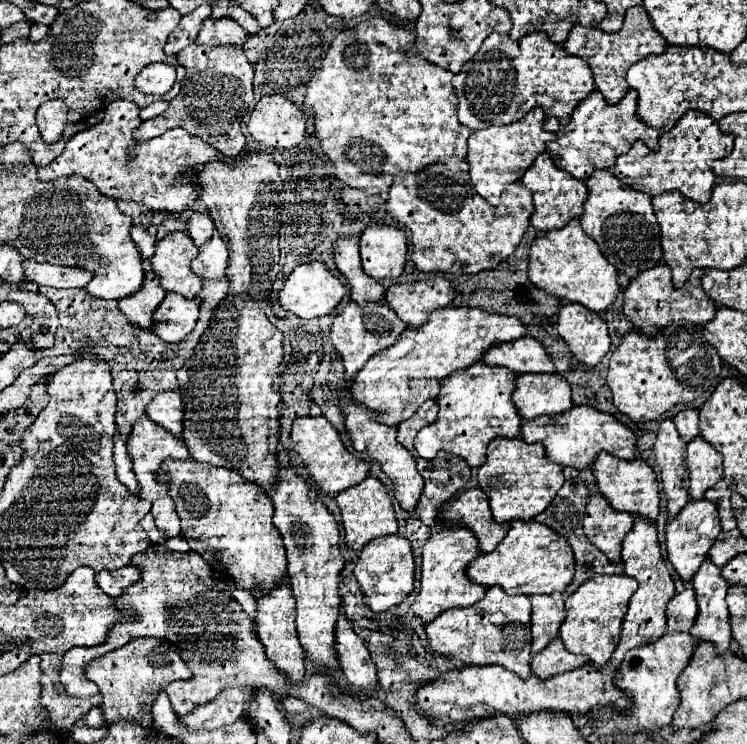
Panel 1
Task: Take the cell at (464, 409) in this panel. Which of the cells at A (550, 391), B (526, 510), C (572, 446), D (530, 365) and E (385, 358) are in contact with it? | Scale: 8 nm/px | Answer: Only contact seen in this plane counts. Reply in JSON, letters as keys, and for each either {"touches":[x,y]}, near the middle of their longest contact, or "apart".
{"A":{"touches":[512,399]},"B":{"touches":[491,441]},"C":{"touches":[520,427]},"D":{"touches":[499,366]},"E":{"touches":[453,373]}}

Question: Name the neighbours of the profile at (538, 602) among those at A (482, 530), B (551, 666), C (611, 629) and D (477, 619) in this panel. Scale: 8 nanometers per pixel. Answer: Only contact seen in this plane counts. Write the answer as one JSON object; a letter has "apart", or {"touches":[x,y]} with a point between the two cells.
{"A":"apart","B":{"touches":[546,645]},"C":{"touches":[565,615]},"D":{"touches":[530,625]}}

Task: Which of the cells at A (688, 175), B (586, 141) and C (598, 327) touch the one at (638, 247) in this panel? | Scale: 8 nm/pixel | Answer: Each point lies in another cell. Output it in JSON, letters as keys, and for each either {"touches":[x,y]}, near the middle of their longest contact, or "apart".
{"A":{"touches":[627,186]},"B":{"touches":[595,171]},"C":"apart"}

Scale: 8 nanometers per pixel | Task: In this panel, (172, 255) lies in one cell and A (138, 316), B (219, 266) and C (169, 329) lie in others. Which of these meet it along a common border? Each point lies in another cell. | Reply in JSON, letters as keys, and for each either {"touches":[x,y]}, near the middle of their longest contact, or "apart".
{"A":{"touches":[156,275]},"B":{"touches":[190,264]},"C":{"touches":[180,294]}}

